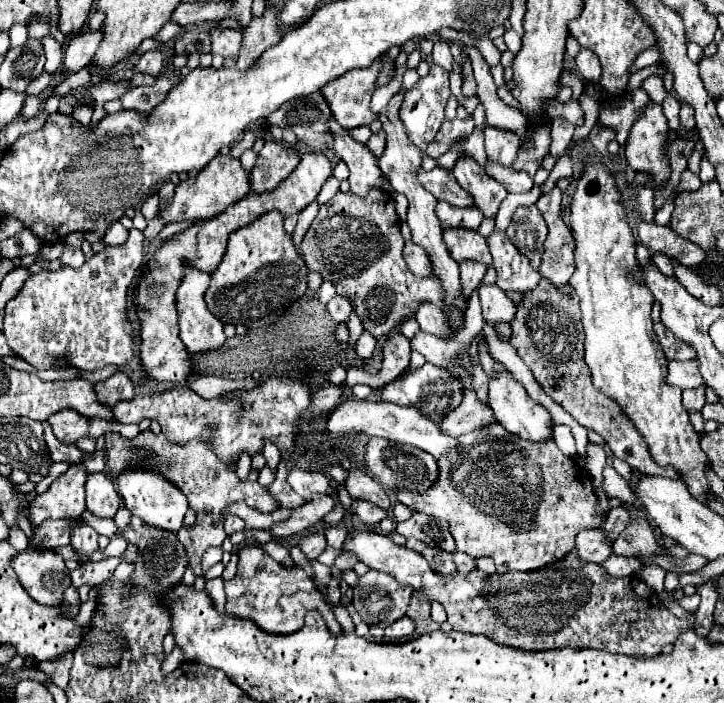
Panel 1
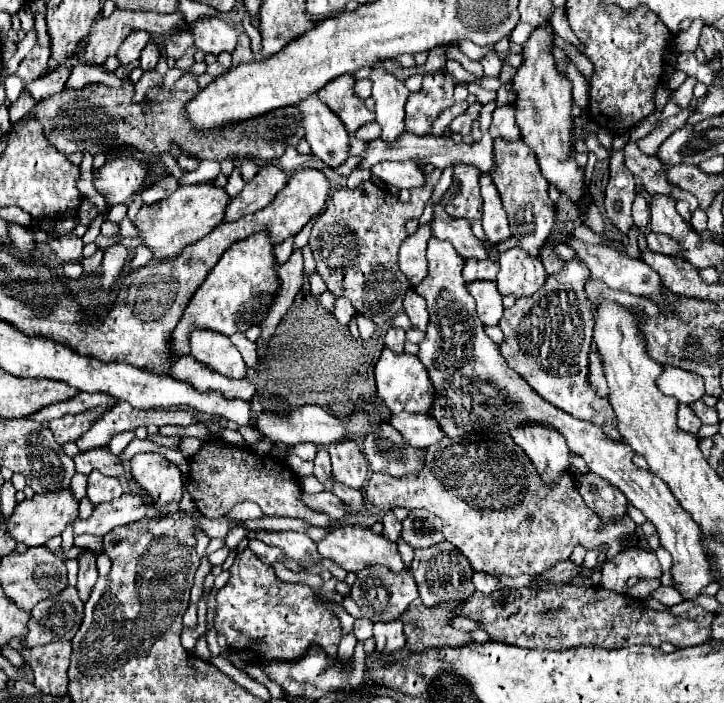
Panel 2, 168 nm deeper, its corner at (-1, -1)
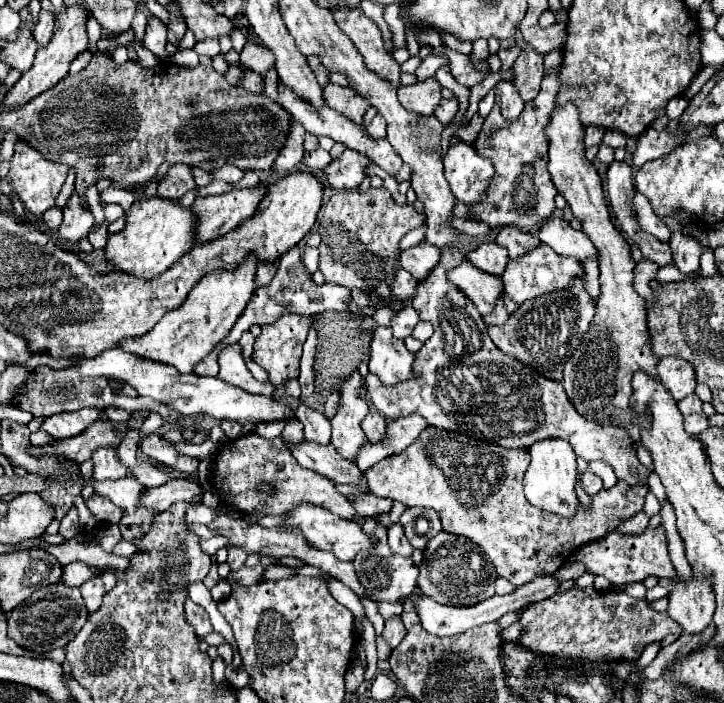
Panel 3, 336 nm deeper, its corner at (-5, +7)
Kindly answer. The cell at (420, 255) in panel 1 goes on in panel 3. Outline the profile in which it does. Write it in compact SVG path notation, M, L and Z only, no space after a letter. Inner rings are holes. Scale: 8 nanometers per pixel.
M426 240L412 248L406 248L400 254L400 266L408 270L418 282L428 276L428 272L438 264L438 260L440 260L440 248L434 244L426 244Z

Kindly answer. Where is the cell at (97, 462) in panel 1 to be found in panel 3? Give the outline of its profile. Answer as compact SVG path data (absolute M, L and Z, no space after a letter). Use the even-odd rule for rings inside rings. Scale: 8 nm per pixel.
M72 506L70 512L62 518L62 522L60 522L60 534L66 540L70 540L72 536L78 534L78 510L76 510L76 506Z

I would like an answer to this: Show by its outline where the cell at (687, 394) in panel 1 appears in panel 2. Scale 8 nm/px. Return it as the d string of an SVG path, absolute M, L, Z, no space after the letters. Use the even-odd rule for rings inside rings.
M680 404L678 406L678 426L688 434L698 436L698 428L702 426L702 422L694 416L694 412L690 412L690 406Z

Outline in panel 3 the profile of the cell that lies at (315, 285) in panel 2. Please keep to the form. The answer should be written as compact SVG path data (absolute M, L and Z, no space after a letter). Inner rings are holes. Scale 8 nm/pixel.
M306 246L302 258L304 258L304 266L306 266L306 270L308 270L310 274L314 274L314 272L318 270L318 250Z

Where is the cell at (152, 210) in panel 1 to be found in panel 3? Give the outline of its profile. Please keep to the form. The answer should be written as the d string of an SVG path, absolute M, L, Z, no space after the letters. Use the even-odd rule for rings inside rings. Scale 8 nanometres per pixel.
M178 164L168 170L168 174L158 182L158 196L162 198L182 198L190 188L194 188L194 178L190 166Z

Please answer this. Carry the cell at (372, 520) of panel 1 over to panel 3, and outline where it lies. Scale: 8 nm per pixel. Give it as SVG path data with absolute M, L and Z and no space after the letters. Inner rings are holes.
M304 440L298 446L290 446L290 450L300 466L322 474L328 480L334 480L336 484L358 486L362 480L360 468L354 462L348 462L342 456L338 456L338 452L334 450L332 444L322 446L322 444Z

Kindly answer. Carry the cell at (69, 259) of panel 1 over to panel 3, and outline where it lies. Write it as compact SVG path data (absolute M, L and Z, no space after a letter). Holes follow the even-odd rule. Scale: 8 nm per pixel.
M70 198L68 212L64 212L64 220L62 220L60 228L58 228L58 234L68 242L78 244L82 238L88 236L92 226L94 226L92 214L86 212L76 198Z

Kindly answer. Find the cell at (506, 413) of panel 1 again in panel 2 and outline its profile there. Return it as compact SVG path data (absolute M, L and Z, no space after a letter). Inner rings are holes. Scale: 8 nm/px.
M514 428L514 442L526 452L544 484L558 484L570 468L570 452L560 432L552 428Z

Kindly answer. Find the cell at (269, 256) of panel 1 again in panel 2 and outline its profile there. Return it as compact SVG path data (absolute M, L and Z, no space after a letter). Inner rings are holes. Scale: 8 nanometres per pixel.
M248 236L246 240L232 244L220 262L210 270L202 286L196 290L178 326L174 328L170 336L172 356L190 356L190 332L194 328L232 336L236 332L246 332L254 324L260 324L268 314L268 306L274 300L280 284L276 270L278 268L274 268L272 244L266 240L266 236Z

